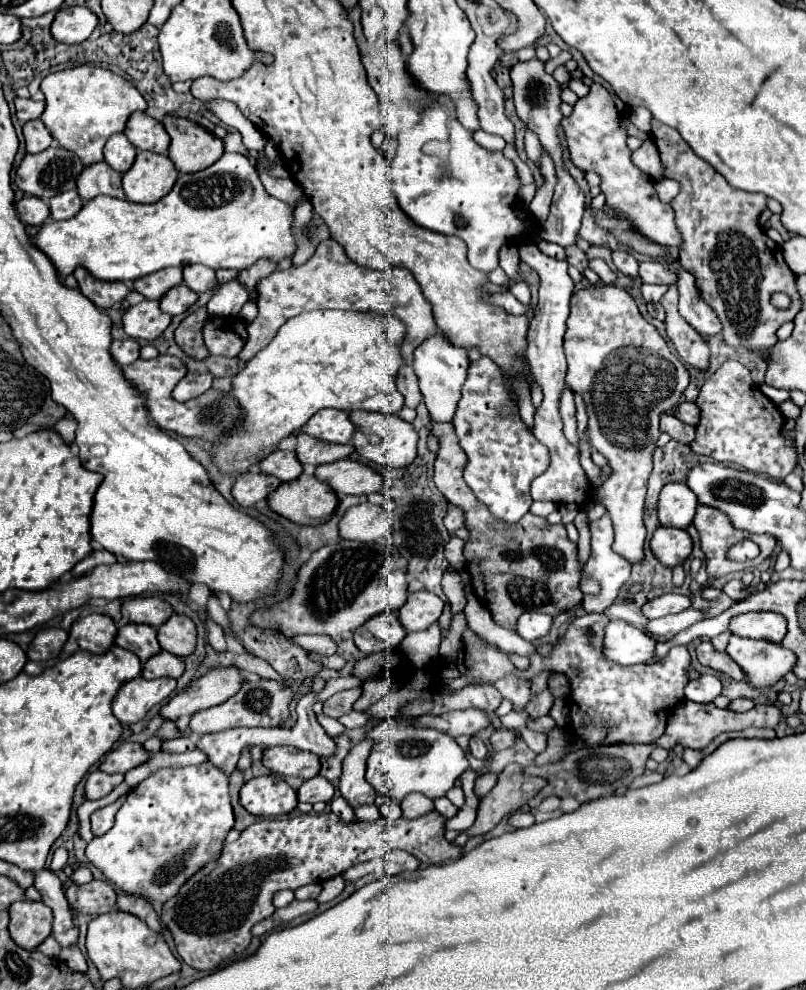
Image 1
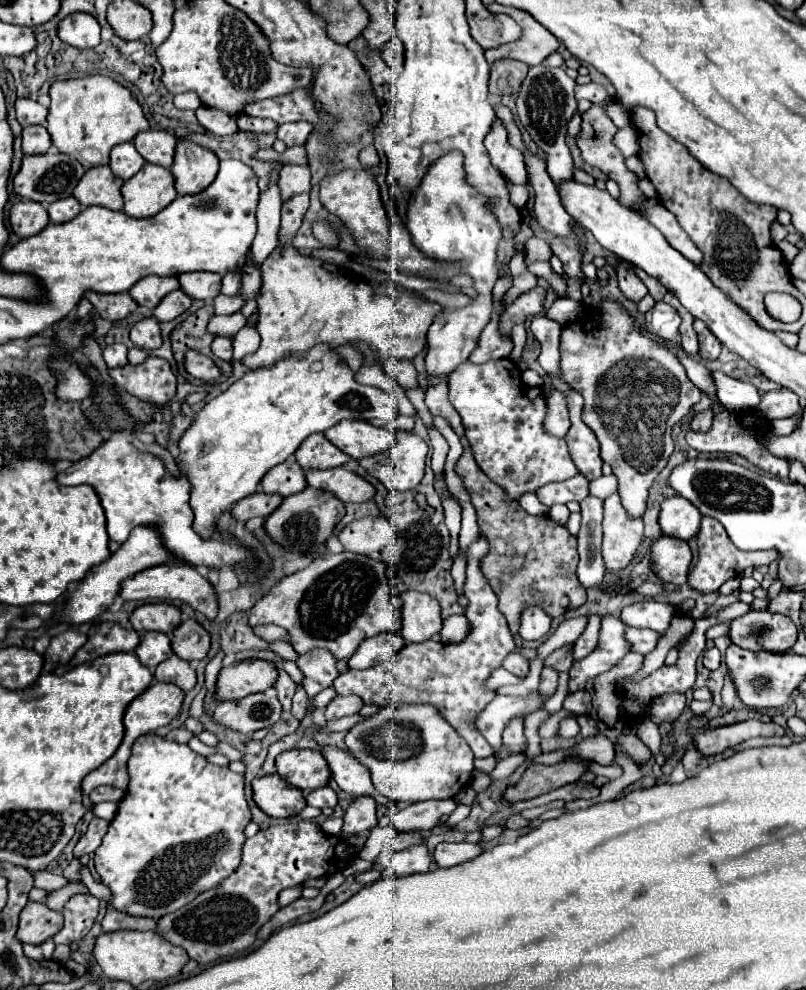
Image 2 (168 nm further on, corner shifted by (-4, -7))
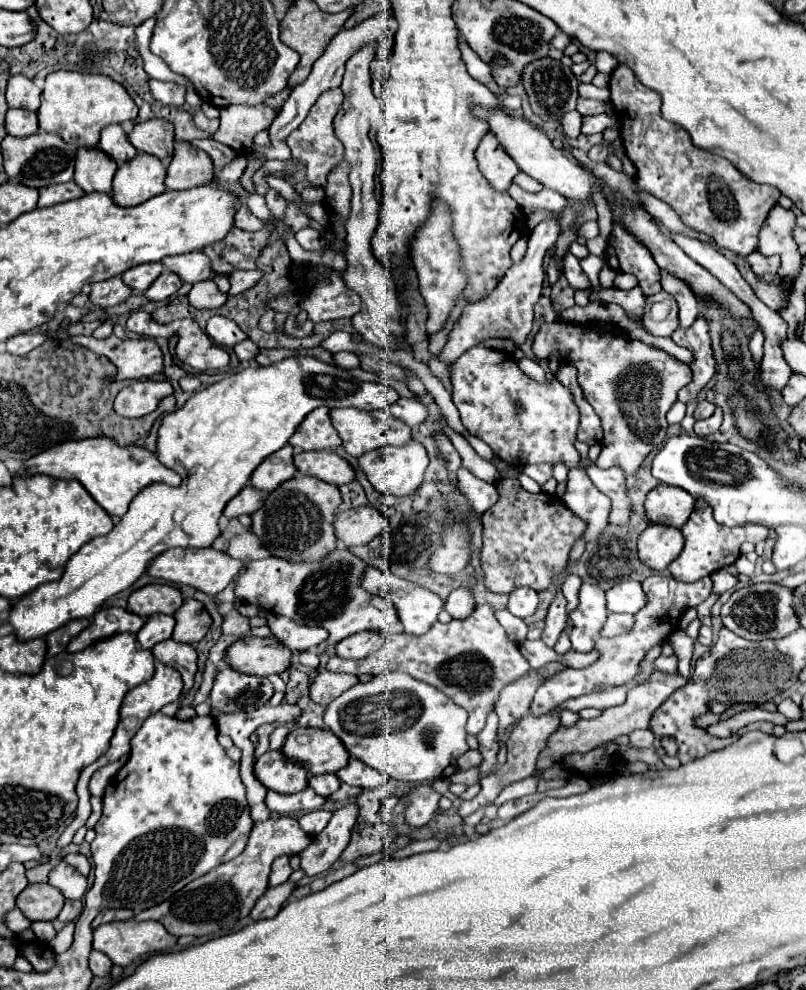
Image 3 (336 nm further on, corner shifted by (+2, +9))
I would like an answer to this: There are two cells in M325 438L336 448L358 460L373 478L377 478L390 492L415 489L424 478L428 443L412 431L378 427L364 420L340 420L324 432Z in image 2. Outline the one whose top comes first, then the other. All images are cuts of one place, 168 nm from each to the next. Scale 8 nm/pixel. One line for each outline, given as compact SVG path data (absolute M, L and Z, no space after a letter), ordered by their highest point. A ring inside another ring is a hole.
M340 420L324 432L325 438L350 459L360 460L387 452L395 441L392 429L378 427L364 420Z
M392 429L395 441L387 452L379 452L374 456L360 458L359 465L364 468L373 478L377 478L390 492L405 492L415 489L424 478L428 443L412 431Z

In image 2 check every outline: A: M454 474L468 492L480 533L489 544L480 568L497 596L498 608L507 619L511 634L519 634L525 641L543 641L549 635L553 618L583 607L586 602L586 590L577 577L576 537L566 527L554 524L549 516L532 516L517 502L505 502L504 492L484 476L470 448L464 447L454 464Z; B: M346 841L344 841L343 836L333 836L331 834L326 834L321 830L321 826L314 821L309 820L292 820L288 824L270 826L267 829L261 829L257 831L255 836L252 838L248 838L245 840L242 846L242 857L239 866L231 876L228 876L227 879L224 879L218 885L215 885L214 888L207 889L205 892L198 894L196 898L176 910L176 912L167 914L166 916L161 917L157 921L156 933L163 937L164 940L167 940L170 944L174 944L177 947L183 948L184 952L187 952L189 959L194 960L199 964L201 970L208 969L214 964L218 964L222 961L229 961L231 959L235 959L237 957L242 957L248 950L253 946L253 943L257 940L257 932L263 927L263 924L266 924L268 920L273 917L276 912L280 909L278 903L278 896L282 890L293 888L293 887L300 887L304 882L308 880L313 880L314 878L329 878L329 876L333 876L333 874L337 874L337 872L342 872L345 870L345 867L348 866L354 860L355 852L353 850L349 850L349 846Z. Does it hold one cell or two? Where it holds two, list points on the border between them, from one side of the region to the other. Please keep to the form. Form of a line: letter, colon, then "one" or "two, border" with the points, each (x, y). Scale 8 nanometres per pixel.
A: two, border (552, 618), (539, 606), (530, 606), (520, 616), (519, 633)
B: one

